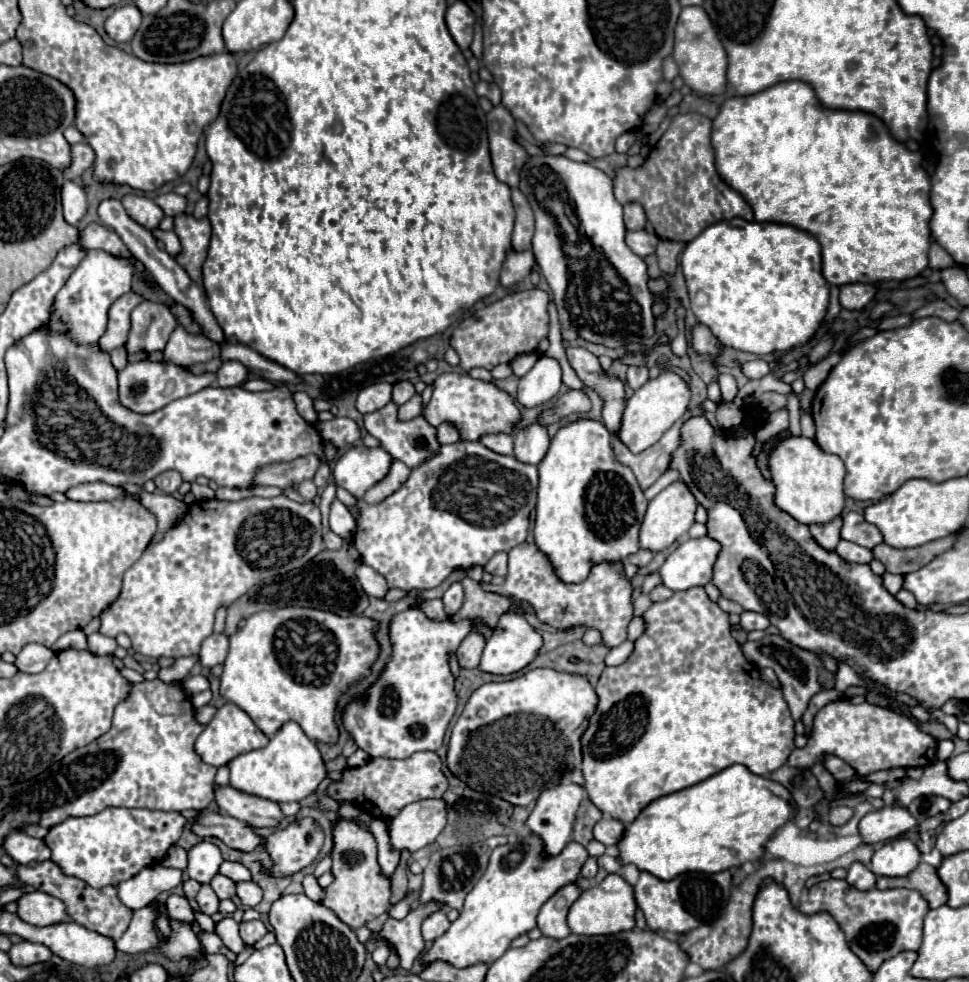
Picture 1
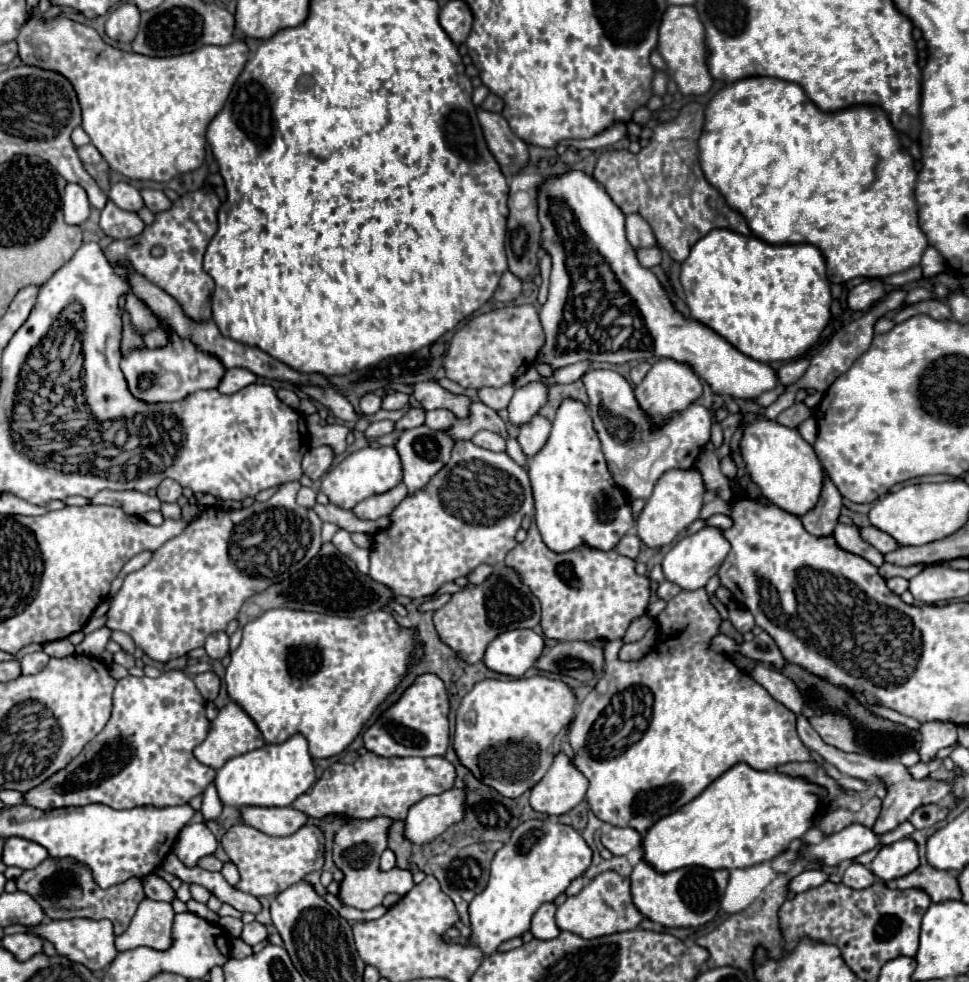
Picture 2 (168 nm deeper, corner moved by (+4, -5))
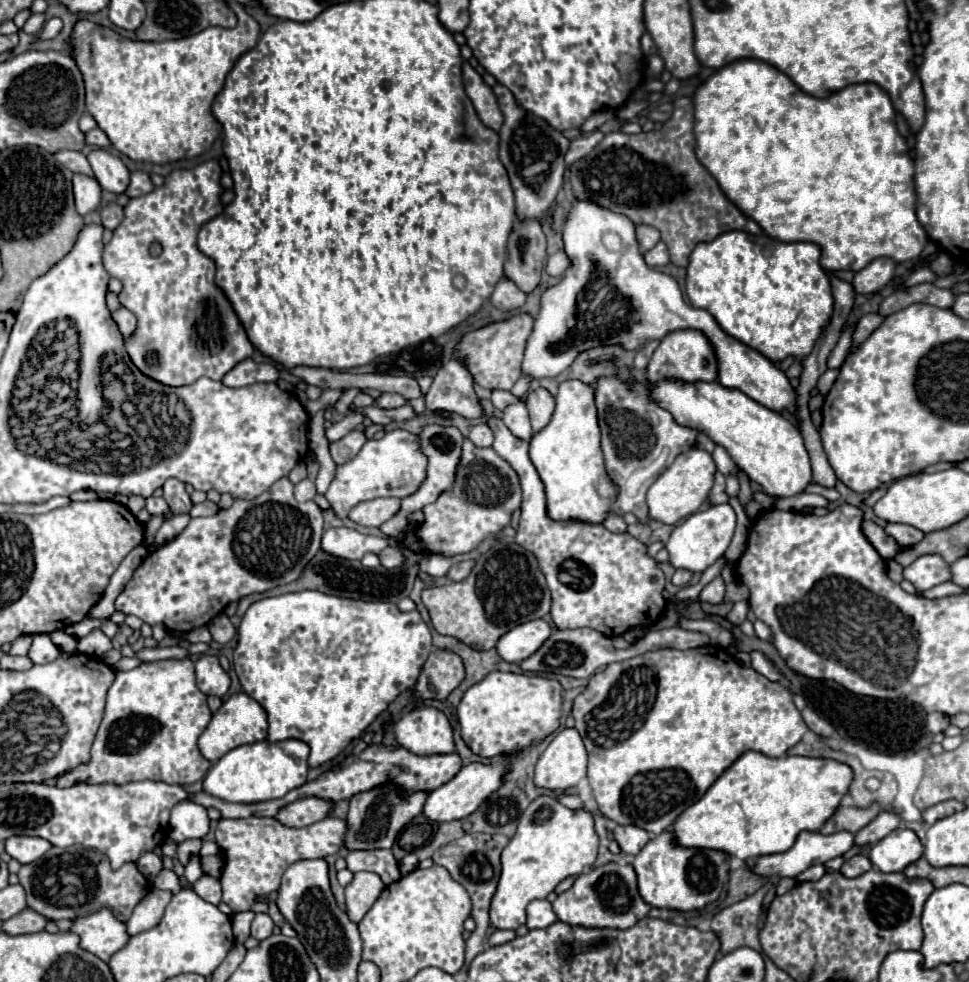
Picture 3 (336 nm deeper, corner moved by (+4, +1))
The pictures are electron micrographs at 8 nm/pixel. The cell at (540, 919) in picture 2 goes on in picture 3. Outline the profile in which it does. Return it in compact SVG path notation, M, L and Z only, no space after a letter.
M532 900L526 908L528 914L528 922L526 926L530 930L534 928L548 928L550 924L556 922L556 914L552 910L552 904L548 900Z

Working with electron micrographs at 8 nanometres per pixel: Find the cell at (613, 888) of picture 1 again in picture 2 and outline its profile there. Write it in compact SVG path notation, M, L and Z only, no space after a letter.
M616 872L598 874L588 886L584 886L576 896L566 898L562 906L556 910L556 924L560 930L574 932L582 938L598 938L606 934L616 934L624 930L634 930L642 922L642 914L632 902L630 880Z

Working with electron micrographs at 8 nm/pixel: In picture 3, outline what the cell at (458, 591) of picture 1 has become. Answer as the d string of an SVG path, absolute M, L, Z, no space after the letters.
M306 590L306 592L294 592L294 594L280 594L280 596L272 596L272 598L264 598L254 602L244 618L242 624L238 628L238 646L234 650L234 670L236 676L240 680L242 690L254 698L268 714L268 740L276 742L276 740L288 740L288 738L298 738L304 740L310 746L310 758L308 764L310 766L320 766L328 760L332 760L334 756L338 756L350 742L352 738L360 736L374 720L380 712L384 712L388 708L388 704L402 694L404 690L412 688L420 676L420 670L426 662L426 658L432 652L432 636L430 636L430 628L426 626L426 622L422 620L418 610L412 612L400 612L396 604L390 602L360 602L360 600L350 600L350 598L336 598L336 596L328 596L328 594L316 594L314 590Z

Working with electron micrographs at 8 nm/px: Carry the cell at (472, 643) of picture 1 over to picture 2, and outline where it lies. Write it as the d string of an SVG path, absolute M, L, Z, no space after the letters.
M494 566L492 576L484 584L468 586L450 596L450 600L438 608L432 616L436 632L444 644L448 644L462 660L476 664L484 658L488 644L506 630L536 628L540 624L540 602L532 596L530 588L520 580L520 574L508 566Z

